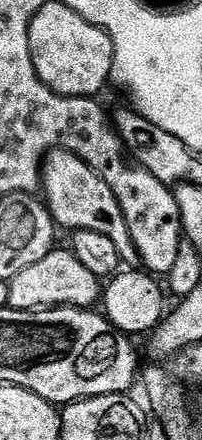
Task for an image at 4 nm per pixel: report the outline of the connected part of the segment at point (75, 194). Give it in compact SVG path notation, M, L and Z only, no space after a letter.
M52 150L46 155L42 167L44 201L53 216L55 223L67 232L83 230L84 232L100 232L100 236L108 236L112 240L116 252L120 252L123 263L134 268L139 265L138 249L132 240L132 232L128 232L128 220L124 220L124 212L120 200L116 200L116 192L108 188L106 181L80 156L67 150Z

